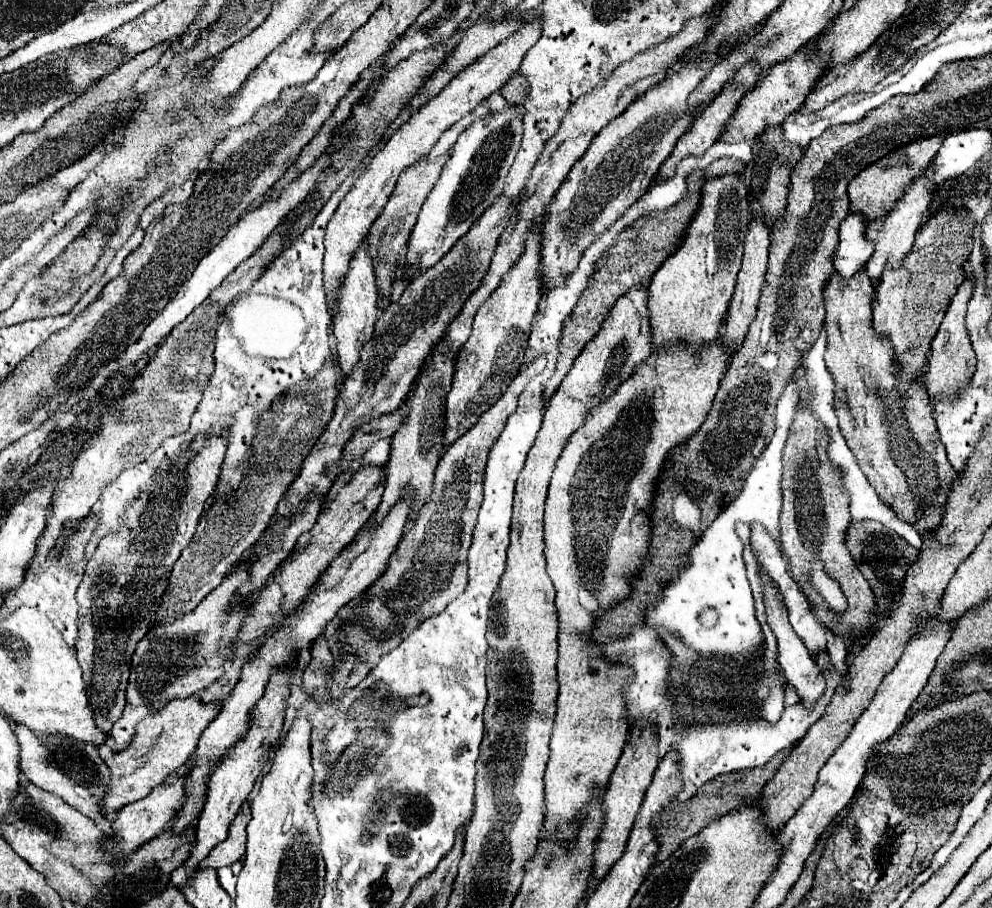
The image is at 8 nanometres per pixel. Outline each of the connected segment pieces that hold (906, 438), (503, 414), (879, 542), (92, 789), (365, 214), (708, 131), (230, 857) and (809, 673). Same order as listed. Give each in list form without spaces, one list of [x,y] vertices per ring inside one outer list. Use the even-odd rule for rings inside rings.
[[[864,271],[854,273],[850,279],[842,281],[836,273],[830,277],[830,283],[824,291],[826,303],[826,333],[828,333],[828,347],[826,347],[826,367],[834,377],[836,383],[836,415],[840,419],[840,431],[854,453],[858,465],[862,467],[864,475],[870,479],[874,491],[882,503],[888,503],[896,515],[912,525],[920,535],[926,531],[934,531],[938,523],[942,523],[942,511],[946,505],[946,495],[950,495],[950,483],[958,479],[960,473],[954,473],[946,459],[946,451],[940,443],[938,429],[932,417],[932,405],[928,403],[926,391],[920,383],[902,383],[894,375],[892,367],[892,347],[886,337],[880,337],[872,329],[872,301],[876,289]]]
[[[540,355],[532,365],[514,377],[514,383],[510,383],[506,393],[482,415],[482,419],[478,419],[478,423],[470,427],[470,431],[466,431],[458,443],[452,443],[444,451],[436,467],[432,499],[426,503],[412,527],[404,533],[388,561],[384,575],[376,579],[370,589],[358,595],[354,603],[342,607],[342,611],[338,611],[338,619],[332,619],[332,623],[326,625],[326,631],[314,641],[314,647],[310,647],[312,661],[302,673],[302,689],[310,699],[316,703],[330,703],[344,695],[344,691],[338,691],[338,687],[330,683],[330,675],[326,675],[342,651],[350,651],[350,655],[362,655],[362,663],[354,667],[346,683],[348,691],[366,677],[366,671],[370,671],[370,667],[374,667],[374,663],[378,663],[386,651],[392,651],[396,645],[400,645],[400,641],[410,635],[410,631],[414,631],[422,619],[444,611],[444,607],[466,589],[466,555],[470,549],[478,509],[482,505],[482,475],[486,471],[488,451],[502,433],[506,419],[516,411],[518,395],[544,367],[546,355]]]
[[[862,521],[862,523],[850,525],[846,545],[854,557],[858,571],[864,575],[864,579],[870,583],[870,589],[874,591],[874,597],[876,597],[874,615],[888,617],[892,605],[902,595],[902,583],[906,577],[906,571],[910,569],[910,565],[918,557],[918,549],[914,549],[902,537],[898,537],[894,531],[886,529],[884,525],[880,525],[876,521]]]
[[[16,725],[14,733],[20,743],[20,769],[34,785],[50,791],[52,795],[58,795],[92,821],[106,821],[106,815],[98,811],[98,799],[106,795],[106,783],[110,783],[110,769],[92,745],[84,745],[68,737],[34,737],[34,733],[22,725]]]
[[[538,21],[524,25],[510,39],[506,39],[504,43],[494,47],[490,53],[480,57],[474,65],[470,65],[462,73],[458,73],[458,77],[454,77],[438,97],[430,99],[418,113],[414,113],[410,117],[410,121],[406,125],[402,125],[400,131],[394,133],[394,137],[386,143],[386,147],[366,167],[364,175],[356,181],[352,191],[342,199],[342,203],[338,205],[336,213],[332,215],[332,219],[326,227],[326,235],[324,235],[324,245],[326,245],[324,287],[326,287],[326,301],[330,303],[332,317],[334,317],[334,291],[338,291],[338,279],[342,279],[342,275],[346,275],[346,267],[350,265],[354,251],[358,251],[358,243],[362,243],[362,239],[366,239],[372,223],[382,213],[382,207],[386,205],[386,199],[392,195],[400,173],[406,171],[406,167],[412,167],[414,163],[418,163],[418,159],[424,159],[430,153],[430,149],[434,147],[434,143],[438,141],[438,137],[448,127],[452,127],[456,121],[466,117],[488,95],[492,95],[494,91],[500,91],[502,85],[512,77],[512,73],[518,71],[522,55],[538,41],[538,35],[540,35]]]
[[[748,63],[746,67],[742,67],[742,71],[736,73],[734,83],[732,83],[730,87],[726,87],[726,89],[718,95],[718,99],[714,99],[714,101],[710,103],[710,107],[706,107],[706,111],[702,111],[702,113],[694,119],[690,131],[686,131],[686,135],[682,135],[682,139],[678,139],[678,143],[676,143],[674,151],[670,153],[670,157],[660,165],[660,171],[656,173],[654,183],[658,183],[658,179],[670,179],[670,175],[674,175],[676,163],[680,163],[684,157],[690,157],[690,155],[702,157],[704,151],[720,137],[720,133],[722,133],[722,129],[724,129],[728,117],[734,113],[734,109],[738,107],[738,103],[740,103],[740,99],[744,97],[744,93],[748,93],[748,91],[754,87],[756,81],[758,81],[758,69],[756,69],[752,63]]]
[[[244,803],[238,811],[238,815],[234,817],[234,823],[230,825],[230,831],[228,831],[228,839],[218,843],[206,859],[200,861],[198,869],[206,869],[206,867],[214,867],[214,869],[220,869],[224,865],[232,865],[234,861],[242,859],[244,857],[244,851],[246,851],[246,825],[248,821],[252,819],[250,815],[250,805]]]
[[[764,575],[764,599],[766,599],[766,619],[768,619],[768,623],[770,623],[770,629],[774,631],[774,635],[776,635],[776,639],[778,639],[778,655],[780,655],[780,667],[782,667],[782,673],[784,673],[784,677],[786,677],[786,681],[788,683],[792,683],[794,687],[796,687],[796,691],[798,691],[798,695],[800,695],[800,699],[802,699],[802,703],[806,705],[806,707],[812,707],[814,705],[814,701],[822,695],[822,691],[824,691],[824,681],[822,681],[822,671],[820,671],[820,667],[816,667],[814,665],[814,661],[810,659],[810,655],[808,655],[808,649],[804,647],[804,643],[802,643],[802,639],[798,639],[798,635],[794,633],[794,629],[792,629],[792,625],[788,623],[788,615],[786,615],[786,609],[784,609],[784,603],[782,603],[782,595],[776,591],[776,589],[772,589],[770,587],[770,577],[768,575]]]

